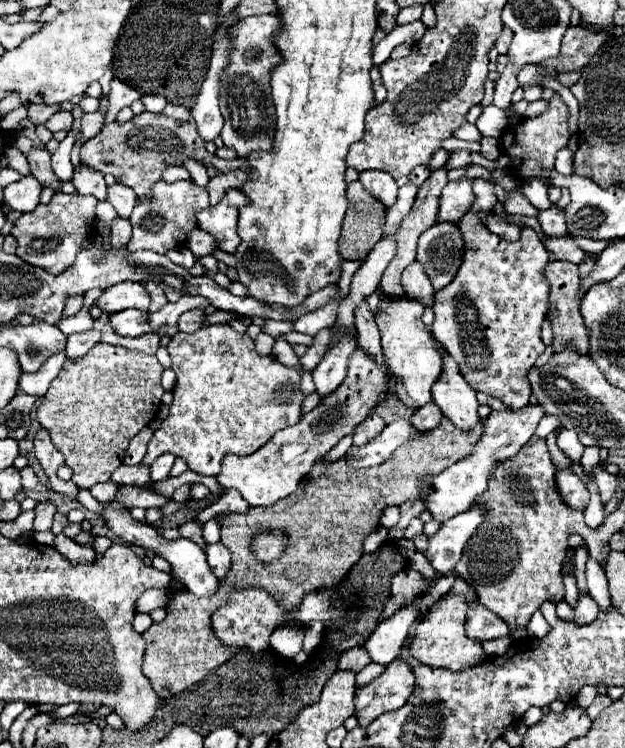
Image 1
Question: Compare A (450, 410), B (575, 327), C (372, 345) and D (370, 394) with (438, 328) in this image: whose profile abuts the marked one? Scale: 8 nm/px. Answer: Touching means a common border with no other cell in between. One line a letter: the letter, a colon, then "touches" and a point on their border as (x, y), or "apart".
A: touches (460, 369)
B: touches (549, 287)
C: apart
D: apart

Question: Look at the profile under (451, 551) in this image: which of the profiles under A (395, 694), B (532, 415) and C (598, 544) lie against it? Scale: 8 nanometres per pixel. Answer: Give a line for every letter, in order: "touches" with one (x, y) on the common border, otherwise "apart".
A: apart
B: touches (457, 514)
C: touches (472, 533)

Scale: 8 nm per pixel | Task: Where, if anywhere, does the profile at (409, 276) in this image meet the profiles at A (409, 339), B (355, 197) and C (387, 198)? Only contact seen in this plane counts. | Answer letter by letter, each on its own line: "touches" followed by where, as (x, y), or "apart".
A: touches (415, 299)
B: apart
C: apart

